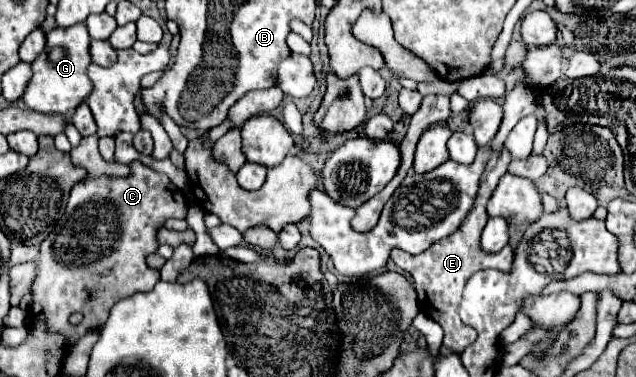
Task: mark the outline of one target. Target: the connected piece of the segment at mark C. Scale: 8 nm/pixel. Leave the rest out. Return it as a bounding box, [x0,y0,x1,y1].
[29,160,187,346]

